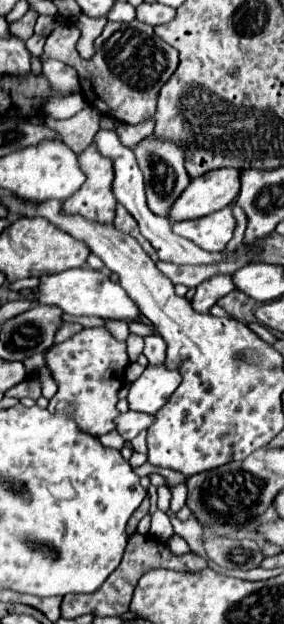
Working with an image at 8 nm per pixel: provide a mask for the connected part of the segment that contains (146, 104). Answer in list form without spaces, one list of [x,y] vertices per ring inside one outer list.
[[[61,19],[59,25],[49,33],[45,41],[41,61],[47,59],[59,59],[67,65],[71,65],[79,77],[81,77],[81,93],[85,95],[87,103],[99,109],[107,117],[115,117],[121,123],[137,125],[149,117],[155,115],[159,89],[165,85],[165,81],[175,73],[177,69],[177,51],[161,41],[161,37],[155,35],[151,25],[145,25],[141,21],[131,23],[107,23],[103,29],[103,35],[95,41],[95,55],[93,59],[81,59],[75,43],[79,39],[79,29],[73,25],[73,21]]]

